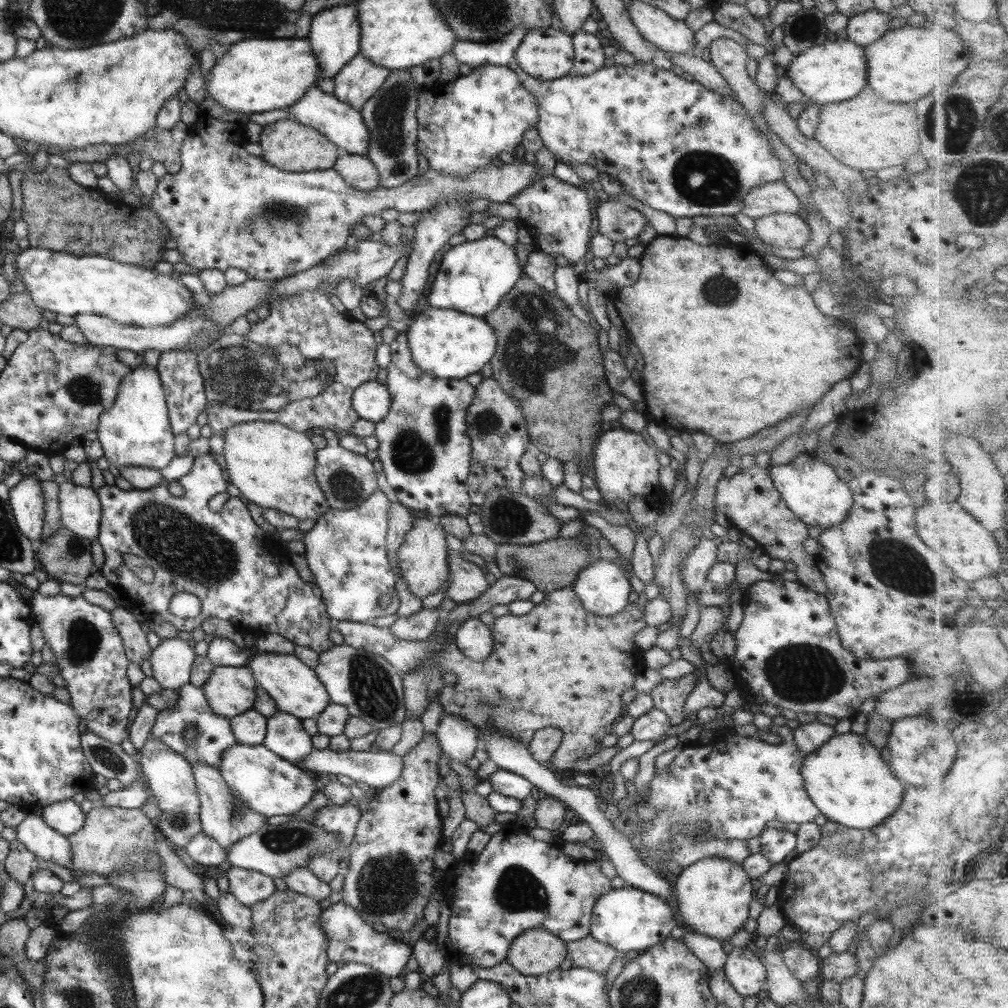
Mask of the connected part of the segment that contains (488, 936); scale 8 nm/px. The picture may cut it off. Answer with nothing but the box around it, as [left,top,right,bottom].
[446,823,611,968]

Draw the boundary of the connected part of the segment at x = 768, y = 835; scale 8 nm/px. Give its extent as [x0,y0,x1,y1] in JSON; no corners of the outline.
[759,827,795,863]

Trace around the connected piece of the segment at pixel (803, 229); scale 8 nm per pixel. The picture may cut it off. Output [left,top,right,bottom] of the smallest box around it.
[753,213,810,249]

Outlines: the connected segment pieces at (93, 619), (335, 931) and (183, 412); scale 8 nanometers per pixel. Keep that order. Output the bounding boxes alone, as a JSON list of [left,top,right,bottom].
[[32,592,131,744],[319,901,423,990],[154,350,207,436]]

